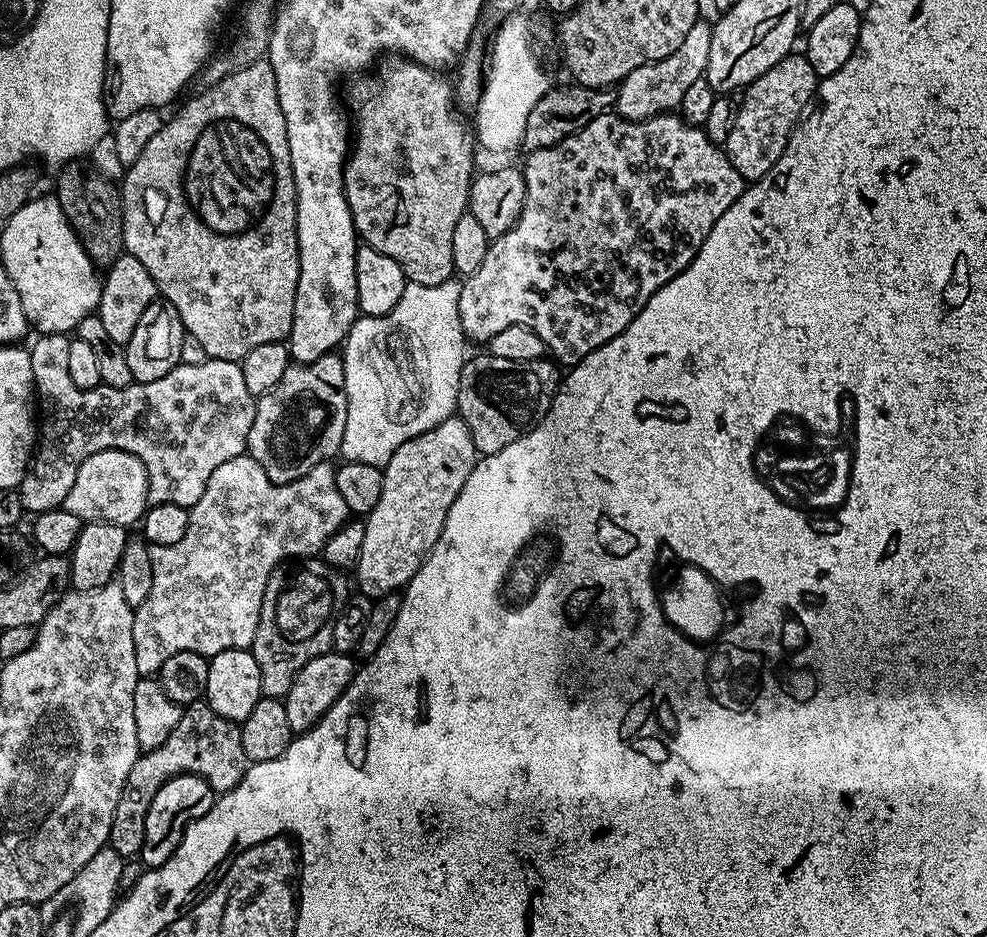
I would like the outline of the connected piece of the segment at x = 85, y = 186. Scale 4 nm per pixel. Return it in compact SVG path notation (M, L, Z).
M69 162L63 165L60 185L54 193L64 217L80 237L94 264L107 265L125 251L124 201L119 187L91 163Z

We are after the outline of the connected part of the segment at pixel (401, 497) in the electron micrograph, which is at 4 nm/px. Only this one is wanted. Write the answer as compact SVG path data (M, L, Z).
M449 418L443 420L438 426L434 426L430 430L426 430L422 434L418 434L414 438L410 438L410 442L402 442L402 446L398 446L398 450L394 450L394 454L390 458L390 462L385 464L382 471L384 481L382 482L382 498L378 498L378 506L374 506L374 510L367 513L364 525L366 526L366 538L362 538L362 550L354 565L354 573L356 572L356 580L360 583L359 591L363 595L373 598L385 596L388 592L400 592L414 578L414 574L422 566L422 562L431 552L434 542L438 542L438 538L442 534L442 526L446 522L446 514L450 510L450 506L454 502L454 498L458 498L458 494L462 490L462 486L466 482L466 478L470 478L472 468L476 465L478 453L474 442L470 438L470 430L466 426L466 422L459 418Z

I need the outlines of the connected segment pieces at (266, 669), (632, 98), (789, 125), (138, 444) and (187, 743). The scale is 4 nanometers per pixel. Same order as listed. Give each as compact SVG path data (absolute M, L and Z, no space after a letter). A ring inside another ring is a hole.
M292 558L278 565L270 574L258 630L254 634L254 642L250 649L260 667L262 693L265 697L287 696L294 678L302 670L302 666L306 666L306 662L318 658L323 652L333 651L334 622L350 595L344 576L345 573L341 569L330 567L322 558Z
M701 18L694 26L690 26L690 34L686 34L686 42L661 60L650 62L646 66L638 66L625 80L620 81L616 92L615 111L625 120L649 120L651 116L671 113L679 109L682 93L694 82L703 77L706 62L710 58L710 38L712 24Z
M796 55L783 56L778 63L770 66L770 70L766 70L766 74L743 89L744 101L741 99L736 109L726 151L728 161L745 182L760 180L771 173L792 136L792 129L805 115L808 99L817 95L818 77L814 66L810 66L807 55Z
M49 332L47 334L37 335L35 338L37 339L36 345L31 345L30 355L32 358L32 369L34 370L34 382L36 383L38 408L40 411L40 427L38 430L37 447L29 463L29 468L23 478L23 482L18 489L20 500L23 502L24 509L27 513L48 512L50 509L63 505L64 500L69 496L70 490L73 489L74 482L77 481L78 470L81 469L82 462L84 462L90 454L100 453L104 449L118 448L132 452L144 463L148 471L149 505L177 504L189 510L202 498L202 494L206 490L206 482L210 482L210 474L214 474L214 470L218 470L218 466L222 466L222 462L230 462L230 458L234 458L235 456L243 457L245 455L248 446L250 426L254 422L254 414L256 413L257 397L252 396L250 390L246 390L246 381L242 379L242 370L237 361L204 358L201 359L201 364L187 364L187 362L181 362L177 364L174 370L170 370L170 374L166 374L154 382L146 382L145 384L133 382L126 387L120 388L102 384L99 388L85 389L76 386L70 376L69 337L62 332Z
M201 702L185 707L180 713L178 726L170 730L170 738L149 752L141 752L130 770L130 778L120 795L114 810L114 822L108 835L108 844L119 856L132 858L137 855L146 834L146 814L154 794L170 778L190 775L208 780L216 793L231 792L248 771L250 761L242 750L239 727L233 721L222 718L207 703Z

